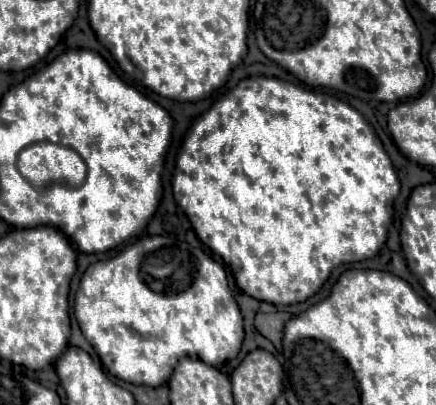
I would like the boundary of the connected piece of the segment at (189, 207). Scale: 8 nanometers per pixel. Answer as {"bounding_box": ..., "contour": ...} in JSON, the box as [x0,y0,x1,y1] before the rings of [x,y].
{"bounding_box":[172,75,400,305],"contour":[[[256,75],[242,79],[232,91],[214,102],[194,123],[176,161],[176,169],[172,175],[172,191],[178,205],[188,215],[198,239],[230,265],[232,275],[244,293],[248,293],[254,299],[268,301],[272,305],[292,305],[306,301],[319,291],[336,265],[362,261],[374,257],[380,251],[380,247],[386,243],[386,235],[392,223],[392,203],[400,193],[400,181],[374,129],[354,107],[302,85],[288,83],[276,77]]]}

